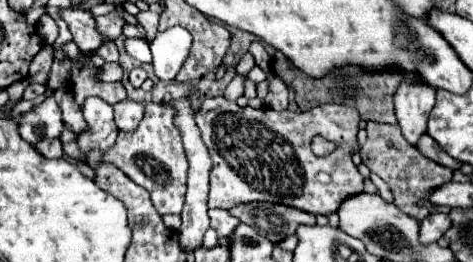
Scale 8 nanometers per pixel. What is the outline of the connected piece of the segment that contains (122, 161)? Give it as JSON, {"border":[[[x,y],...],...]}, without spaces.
{"border":[[[149,103],[145,107],[145,117],[133,133],[119,131],[117,141],[107,151],[89,151],[89,165],[111,163],[119,167],[131,181],[149,191],[151,201],[159,215],[181,213],[185,203],[185,179],[187,179],[187,159],[181,143],[181,135],[173,125],[175,111],[173,107],[163,107],[157,103]]]}

